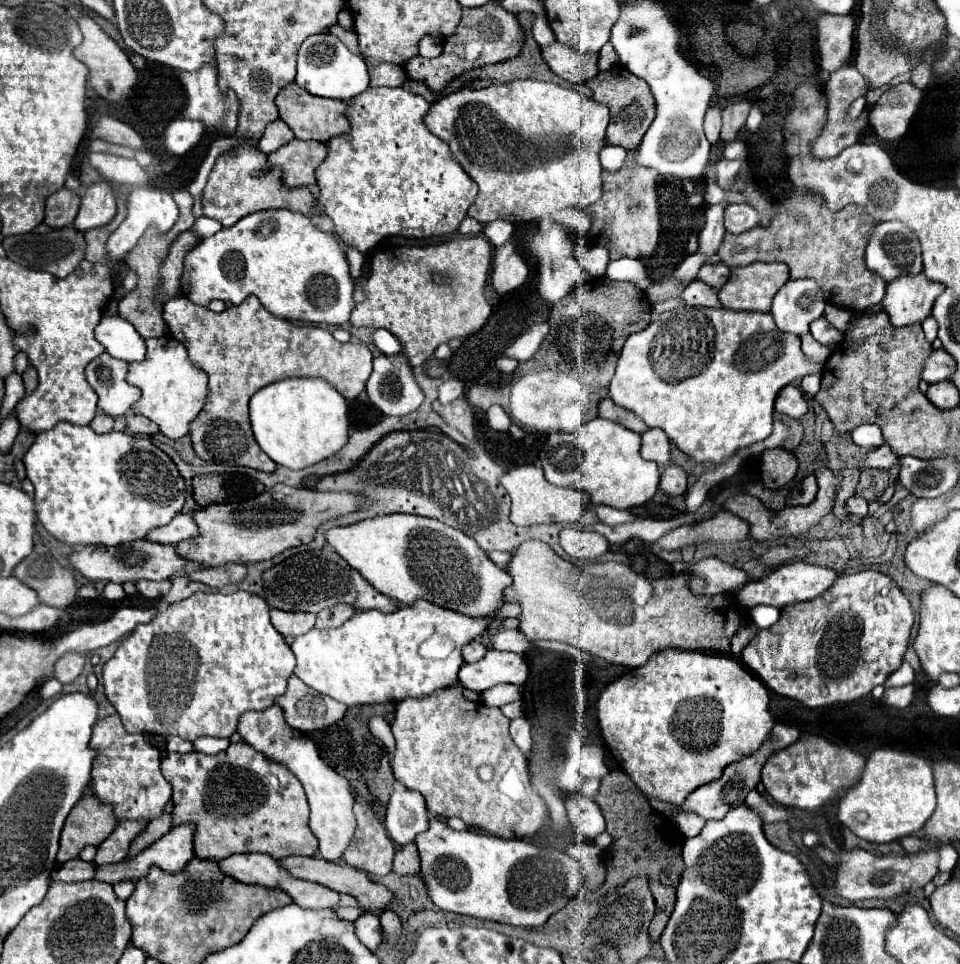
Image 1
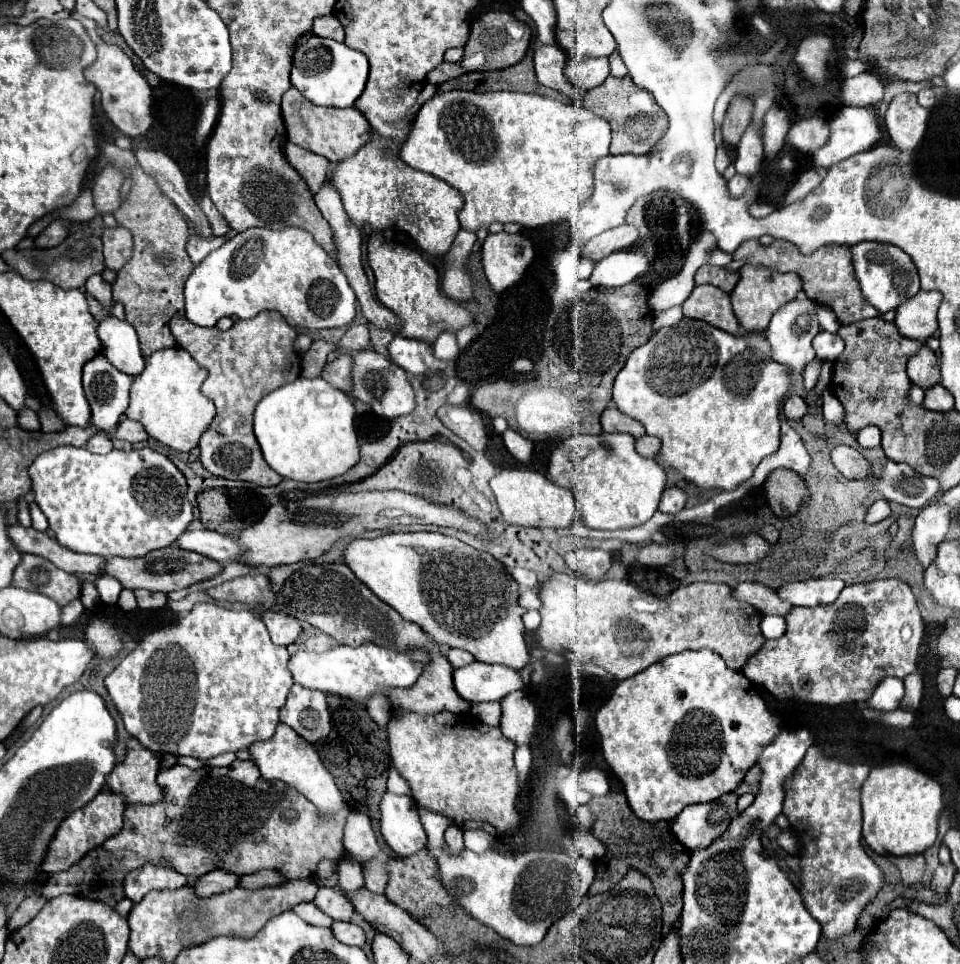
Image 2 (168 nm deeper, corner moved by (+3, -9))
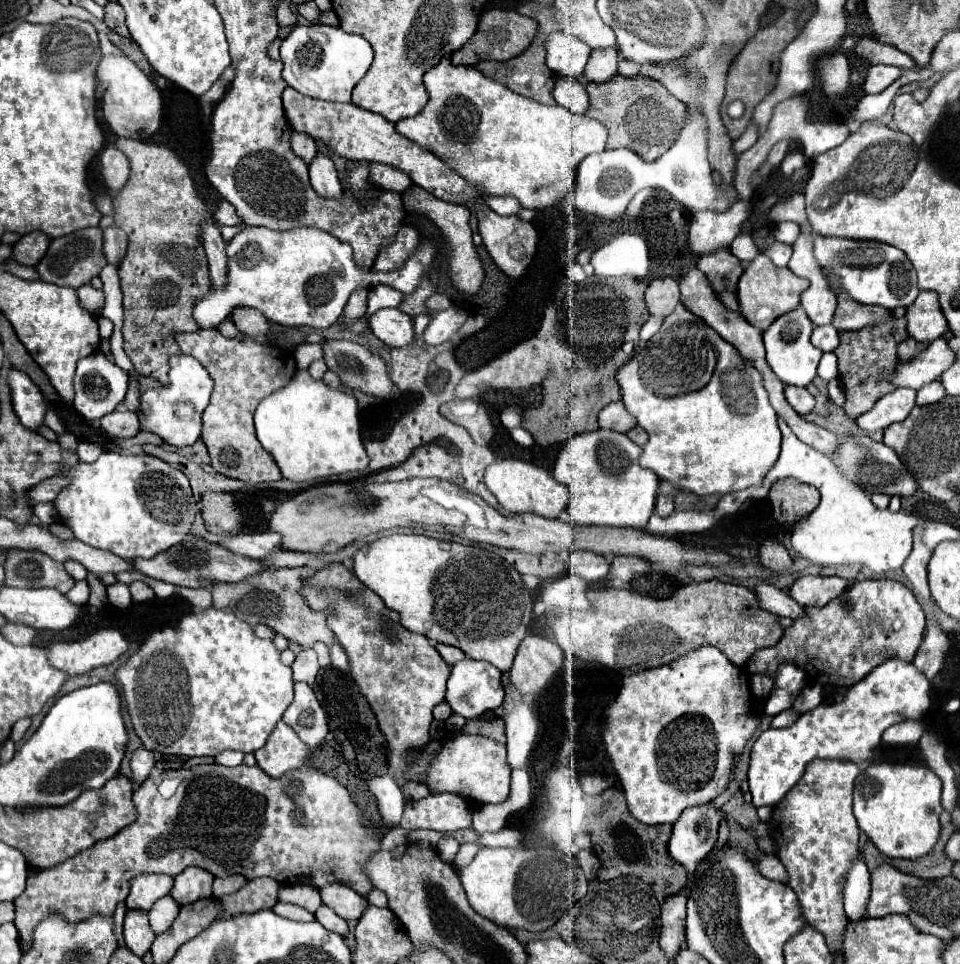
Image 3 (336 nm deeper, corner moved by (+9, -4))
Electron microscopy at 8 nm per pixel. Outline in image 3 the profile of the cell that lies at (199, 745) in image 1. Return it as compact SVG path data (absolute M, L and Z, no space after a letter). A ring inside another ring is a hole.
M222 751L220 755L216 755L216 763L226 765L226 767L238 767L238 765L244 763L244 753L240 753L240 751Z

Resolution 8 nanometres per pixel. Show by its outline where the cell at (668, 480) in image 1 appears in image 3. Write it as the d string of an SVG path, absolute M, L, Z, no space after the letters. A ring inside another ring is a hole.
M660 495L660 497L656 499L656 513L658 513L660 517L668 517L672 511L674 511L674 501L672 501L672 497Z

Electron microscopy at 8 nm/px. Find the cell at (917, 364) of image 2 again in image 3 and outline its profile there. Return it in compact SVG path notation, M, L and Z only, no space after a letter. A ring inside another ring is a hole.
M908 337L906 341L902 341L902 343L898 345L898 357L900 357L902 361L908 361L908 359L914 357L918 351L924 351L924 347L926 347L926 343L918 343L918 341L914 341L912 337Z

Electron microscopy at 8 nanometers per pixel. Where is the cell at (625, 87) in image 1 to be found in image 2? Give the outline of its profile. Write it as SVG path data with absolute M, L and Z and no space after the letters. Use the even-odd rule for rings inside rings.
M608 76L600 86L584 94L584 108L606 118L606 122L612 126L610 154L646 154L652 150L652 146L658 142L662 132L666 132L668 126L666 114L656 104L654 96L638 88L630 80L630 76L624 78Z

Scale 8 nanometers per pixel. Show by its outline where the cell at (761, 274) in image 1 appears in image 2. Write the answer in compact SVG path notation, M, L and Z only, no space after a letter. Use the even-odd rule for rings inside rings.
M742 266L740 268L740 280L736 284L736 288L732 290L730 298L732 298L732 310L734 316L740 322L740 328L744 332L750 330L766 330L770 316L786 302L790 302L792 298L796 298L796 294L802 290L802 280L796 274L780 274L780 272L772 272L768 268L754 268L754 266Z

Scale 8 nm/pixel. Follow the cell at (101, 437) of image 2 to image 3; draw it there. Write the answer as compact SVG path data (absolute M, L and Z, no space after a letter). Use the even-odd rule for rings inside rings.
M80 441L80 443L78 443L76 453L78 453L78 459L80 459L82 463L94 463L94 461L100 457L102 447L100 447L100 445L96 445L96 443Z

